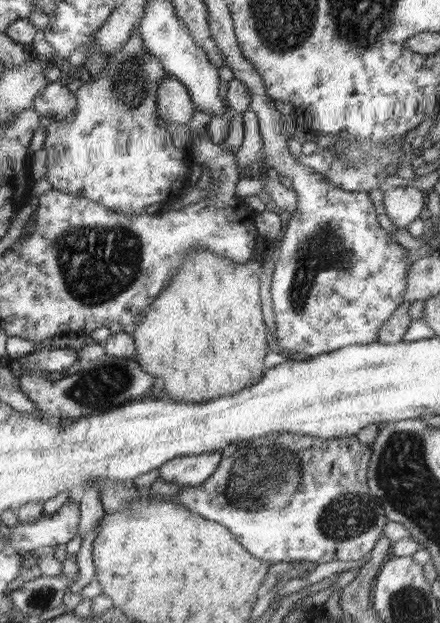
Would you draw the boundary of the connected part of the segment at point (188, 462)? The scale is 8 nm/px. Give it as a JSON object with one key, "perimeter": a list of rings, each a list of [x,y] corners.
{"perimeter":[[[218,450],[209,454],[173,458],[158,468],[159,474],[165,482],[171,484],[182,487],[199,486],[216,471],[223,457],[222,451]]]}

